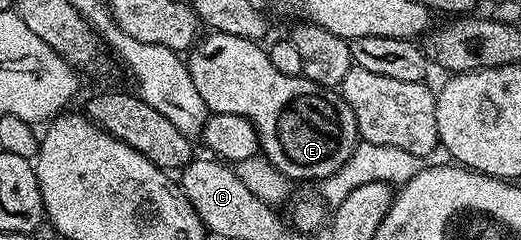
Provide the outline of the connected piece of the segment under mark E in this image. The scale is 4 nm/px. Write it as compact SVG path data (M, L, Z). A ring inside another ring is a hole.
M209 32L188 51L191 80L195 80L203 104L214 114L231 112L231 116L252 118L261 141L260 153L286 178L314 183L330 178L347 164L359 145L355 112L351 112L347 100L336 89L320 86L303 76L283 76L283 72L271 64L268 49L261 45L260 41L251 38Z

